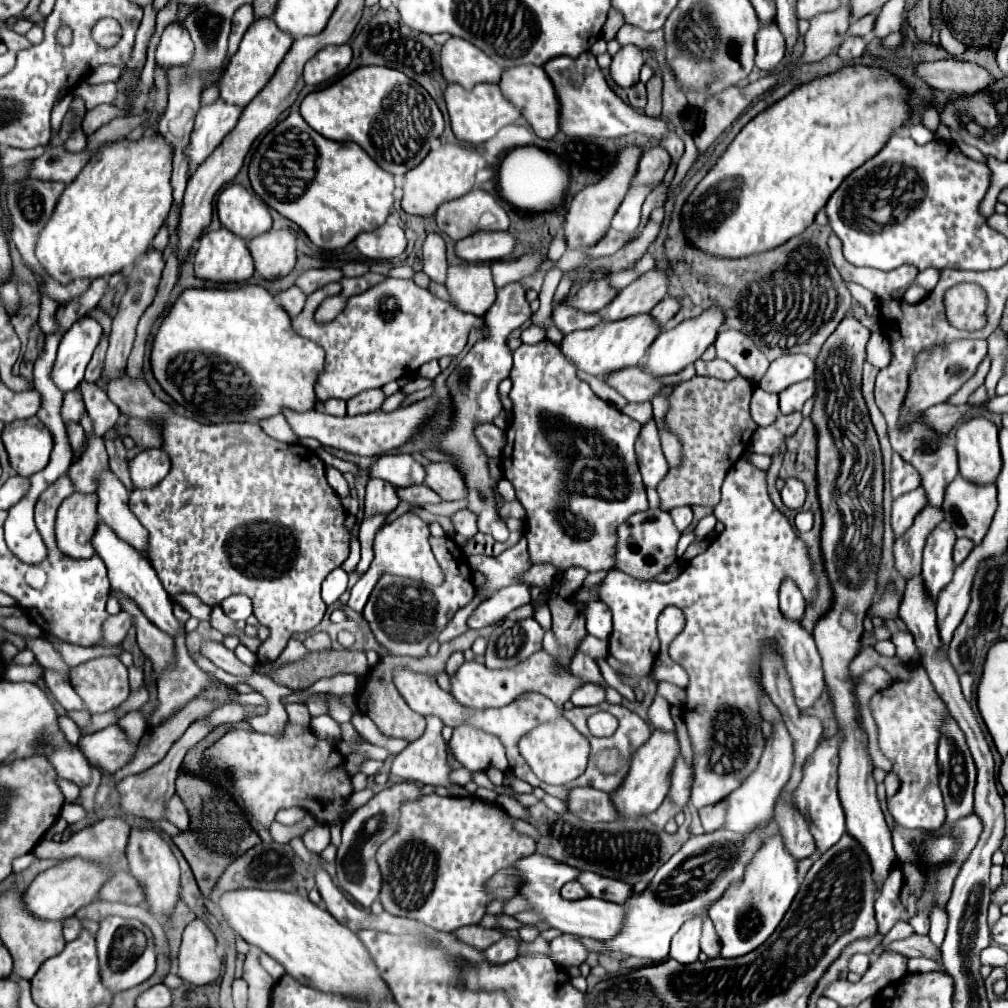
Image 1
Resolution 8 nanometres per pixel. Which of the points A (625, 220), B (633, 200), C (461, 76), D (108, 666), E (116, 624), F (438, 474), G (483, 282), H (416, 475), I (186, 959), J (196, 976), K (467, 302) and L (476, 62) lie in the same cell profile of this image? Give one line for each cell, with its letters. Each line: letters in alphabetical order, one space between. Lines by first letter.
A B
C L
D
E
F
G K
H
I J

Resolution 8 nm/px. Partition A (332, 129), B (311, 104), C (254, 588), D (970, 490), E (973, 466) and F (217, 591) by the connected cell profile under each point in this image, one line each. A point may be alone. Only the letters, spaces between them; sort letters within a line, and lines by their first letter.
A B
C F
D
E

